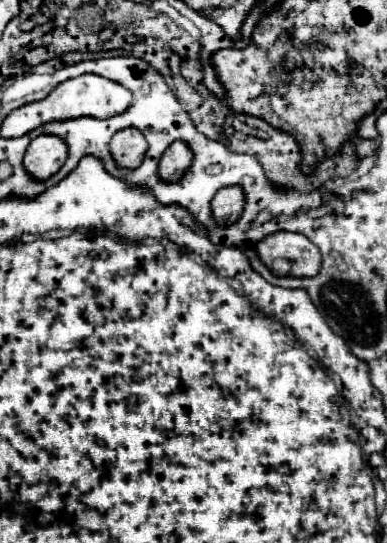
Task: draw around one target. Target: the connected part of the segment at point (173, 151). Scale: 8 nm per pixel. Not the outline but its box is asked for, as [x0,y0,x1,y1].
[159,141,193,181]

